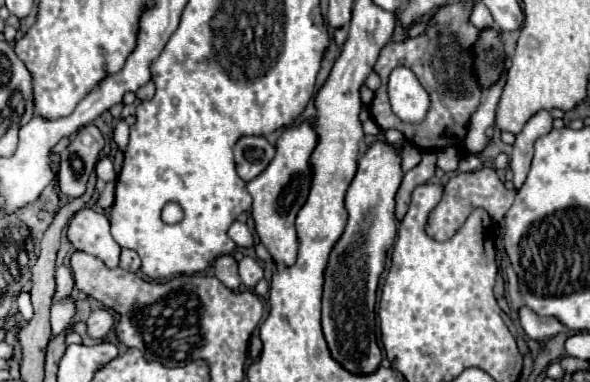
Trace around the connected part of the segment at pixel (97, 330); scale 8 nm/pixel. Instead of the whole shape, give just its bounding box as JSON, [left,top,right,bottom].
[86,309,114,337]

